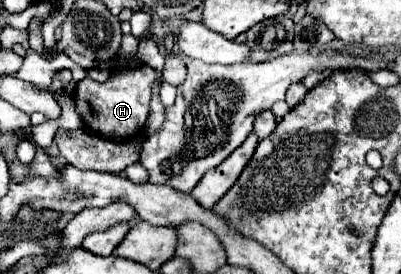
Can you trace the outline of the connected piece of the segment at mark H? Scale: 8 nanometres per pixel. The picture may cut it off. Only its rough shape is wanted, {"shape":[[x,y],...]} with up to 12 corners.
{"shape":[[147,64],[81,80],[83,126],[127,140],[141,134],[161,74]]}

